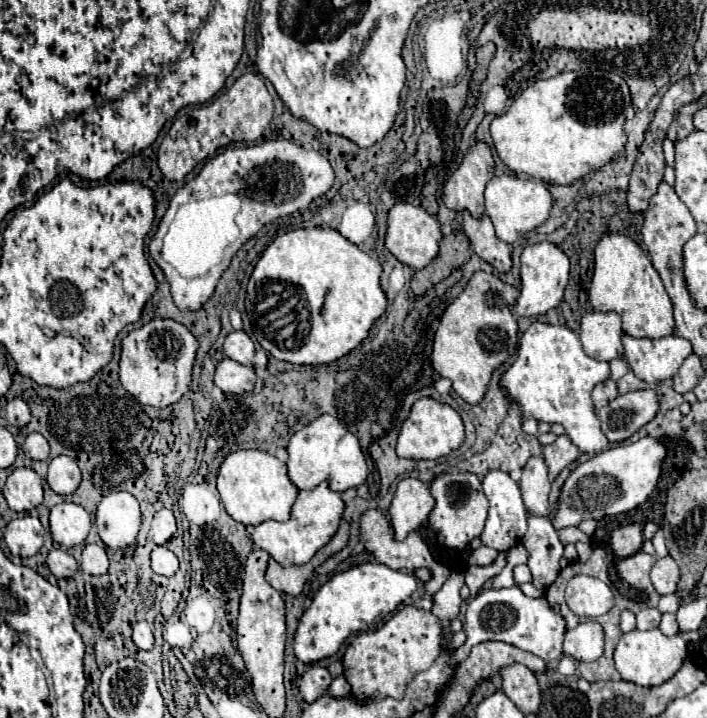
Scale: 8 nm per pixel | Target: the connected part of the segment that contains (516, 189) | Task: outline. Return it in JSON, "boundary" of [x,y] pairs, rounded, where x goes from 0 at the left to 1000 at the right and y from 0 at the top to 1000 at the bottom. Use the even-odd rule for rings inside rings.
{"boundary":[[[700,244],[686,260],[686,297],[694,302],[700,325],[714,338],[728,338],[740,325],[762,316],[782,288],[782,274],[777,263],[757,249],[743,249],[731,244]]]}

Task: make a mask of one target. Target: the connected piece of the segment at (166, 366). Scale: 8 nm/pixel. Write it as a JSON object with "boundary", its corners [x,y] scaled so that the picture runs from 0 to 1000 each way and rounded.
{"boundary":[[[214,444],[202,455],[182,461],[171,475],[168,531],[174,542],[199,561],[231,570],[264,547],[276,489],[279,472],[262,453],[245,444]]]}

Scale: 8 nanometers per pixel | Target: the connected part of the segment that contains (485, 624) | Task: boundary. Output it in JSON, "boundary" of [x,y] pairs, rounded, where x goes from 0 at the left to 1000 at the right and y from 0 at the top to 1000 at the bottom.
{"boundary":[[[689,820],[680,823],[672,834],[663,837],[658,854],[658,882],[661,893],[638,912],[641,921],[632,921],[635,929],[646,929],[661,918],[661,909],[669,898],[683,893],[714,893],[740,907],[762,912],[768,921],[785,921],[796,915],[796,887],[799,887],[799,862],[791,857],[791,843],[777,843],[771,831],[751,834],[734,823],[723,820]]]}

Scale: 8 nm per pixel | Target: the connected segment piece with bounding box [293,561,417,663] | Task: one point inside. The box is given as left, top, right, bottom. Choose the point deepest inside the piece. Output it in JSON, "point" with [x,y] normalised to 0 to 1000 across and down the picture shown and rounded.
{"point":[499,837]}

